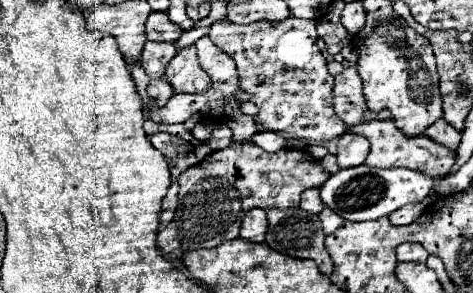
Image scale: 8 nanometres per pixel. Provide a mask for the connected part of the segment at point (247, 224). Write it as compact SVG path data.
M250 209L242 221L242 229L240 229L240 237L246 241L254 241L254 243L264 243L264 235L266 235L266 211L264 209Z

